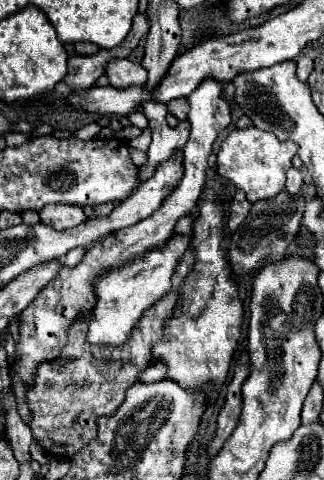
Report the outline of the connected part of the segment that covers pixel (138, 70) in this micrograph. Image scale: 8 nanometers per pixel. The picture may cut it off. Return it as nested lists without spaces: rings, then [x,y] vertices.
[[[127,58],[109,60],[105,66],[105,76],[109,78],[109,84],[115,88],[143,86],[147,82],[147,70],[141,64],[131,62]]]

